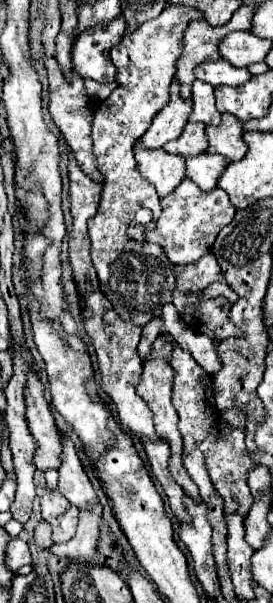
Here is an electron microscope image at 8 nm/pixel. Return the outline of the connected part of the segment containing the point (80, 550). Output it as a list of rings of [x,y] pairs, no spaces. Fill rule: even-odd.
[[[100,505],[94,511],[82,511],[76,537],[64,545],[52,545],[50,553],[66,559],[68,563],[86,563],[86,565],[92,563],[94,553],[96,553],[100,515],[102,515]]]

